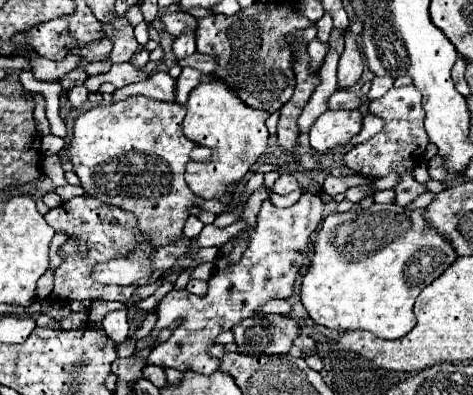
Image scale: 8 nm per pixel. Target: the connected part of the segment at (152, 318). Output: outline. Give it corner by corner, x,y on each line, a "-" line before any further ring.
149,312
142,326
140,327
140,330
138,330
137,333
134,335
135,341
138,341
147,336
150,333
150,331
154,328
156,320
157,320
156,312

